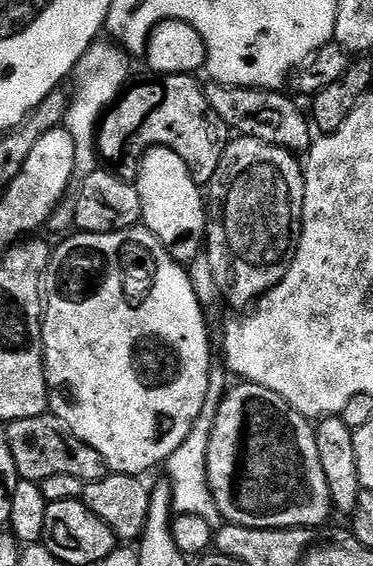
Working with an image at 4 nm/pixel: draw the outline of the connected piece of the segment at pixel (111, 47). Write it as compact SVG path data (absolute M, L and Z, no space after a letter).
M103 38L89 46L89 50L79 59L79 65L75 67L73 76L74 79L79 79L79 85L76 86L75 93L73 91L70 93L69 108L72 113L83 112L83 120L72 119L69 131L75 143L75 174L80 181L97 171L95 160L97 161L99 121L128 87L127 75L131 72L131 63L132 57L118 44Z

